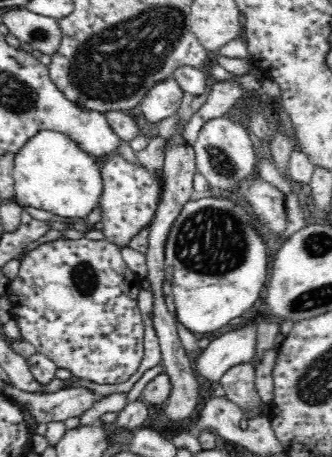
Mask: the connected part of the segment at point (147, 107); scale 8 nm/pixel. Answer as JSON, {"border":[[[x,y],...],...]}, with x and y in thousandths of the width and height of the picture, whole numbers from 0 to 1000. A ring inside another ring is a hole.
{"border":[[[521,171],[473,182],[422,221],[422,245],[458,274],[524,254],[548,232],[551,195]]]}

